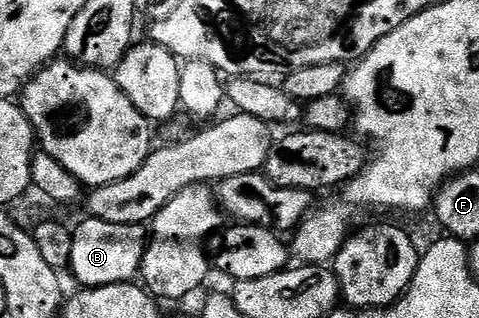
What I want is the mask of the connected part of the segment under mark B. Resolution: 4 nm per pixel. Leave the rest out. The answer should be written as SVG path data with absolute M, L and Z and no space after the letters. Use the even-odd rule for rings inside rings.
M87 216L87 221L82 221L73 226L72 232L72 259L69 272L82 287L97 287L100 285L125 285L133 282L139 276L142 260L146 254L148 233L142 225L121 225L120 223L108 223L98 217Z

